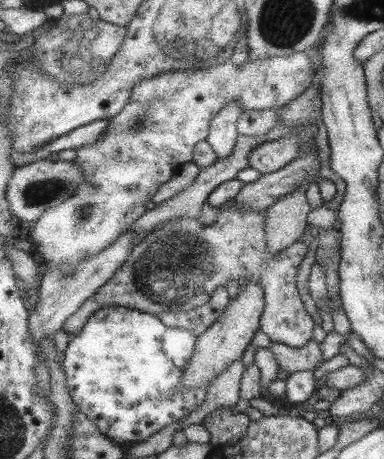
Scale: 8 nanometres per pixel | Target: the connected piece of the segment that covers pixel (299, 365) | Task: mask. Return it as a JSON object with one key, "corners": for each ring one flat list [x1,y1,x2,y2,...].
{"corners":[[313,340,304,348,294,348,281,342,272,342,270,350,277,356,281,369,289,375,297,372,315,370,319,368,324,360,324,351,321,344]]}

